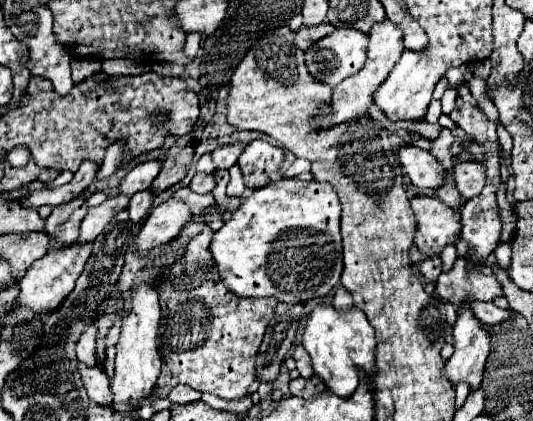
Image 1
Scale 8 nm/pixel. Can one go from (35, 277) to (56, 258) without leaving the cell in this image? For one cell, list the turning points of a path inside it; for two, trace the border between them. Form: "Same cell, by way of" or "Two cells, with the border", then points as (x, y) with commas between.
Same cell, by way of (47, 269)

